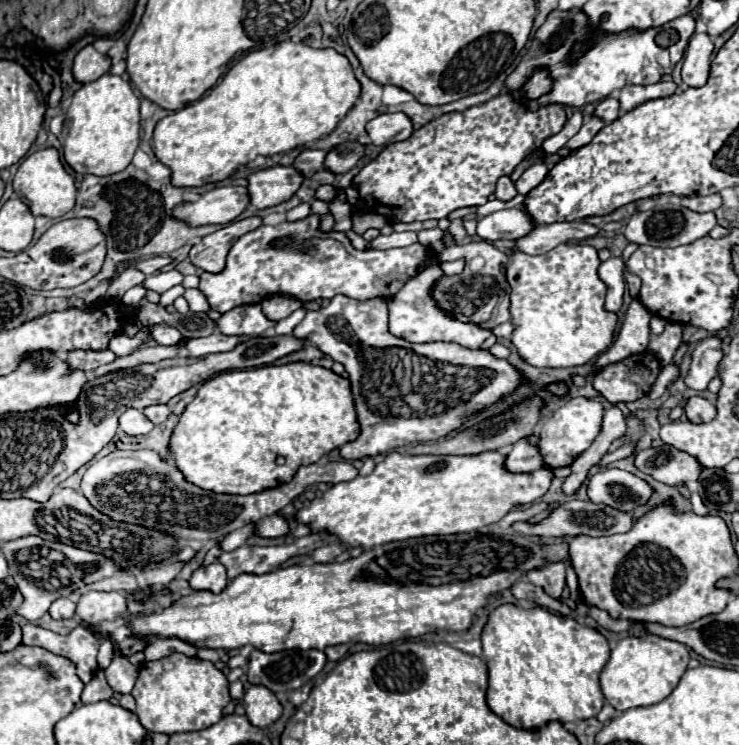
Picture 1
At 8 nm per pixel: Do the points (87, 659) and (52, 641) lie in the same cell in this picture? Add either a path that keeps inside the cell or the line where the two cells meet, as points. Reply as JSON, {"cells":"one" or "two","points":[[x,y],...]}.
{"cells":"one","points":[[69,646]]}

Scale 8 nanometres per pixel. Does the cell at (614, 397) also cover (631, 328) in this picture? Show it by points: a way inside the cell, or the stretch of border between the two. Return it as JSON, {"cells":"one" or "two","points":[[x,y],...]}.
{"cells":"two","points":[[597,369],[604,368],[615,362],[621,362],[625,358],[630,358],[647,351]]}

